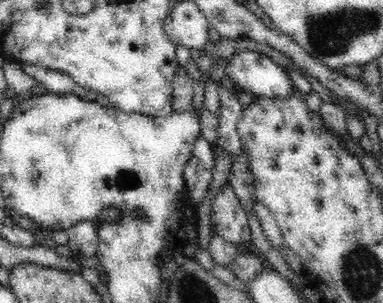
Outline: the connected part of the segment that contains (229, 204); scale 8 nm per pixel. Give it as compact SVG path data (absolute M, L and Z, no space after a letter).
M224 185L222 191L214 199L214 215L212 215L212 227L229 245L248 245L250 243L250 227L248 217L242 205L238 203L236 194L230 185Z

